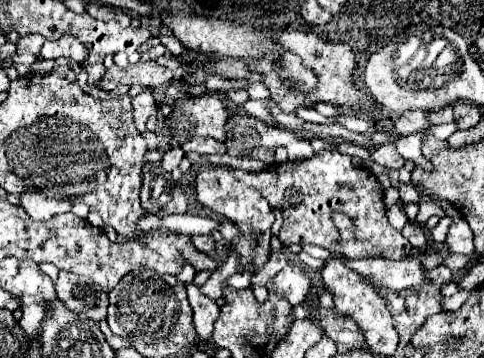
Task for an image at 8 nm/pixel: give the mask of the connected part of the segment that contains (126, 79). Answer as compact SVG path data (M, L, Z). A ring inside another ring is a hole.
M155 61L139 62L125 69L111 67L101 81L101 89L112 91L121 84L155 88L170 83L175 75L174 71Z

